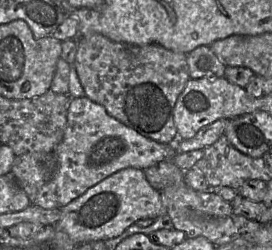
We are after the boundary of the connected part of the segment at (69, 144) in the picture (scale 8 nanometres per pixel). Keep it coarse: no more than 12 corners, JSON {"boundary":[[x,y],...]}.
{"boundary":[[87,96],[71,98],[57,168],[33,205],[61,209],[106,177],[177,153]]}

